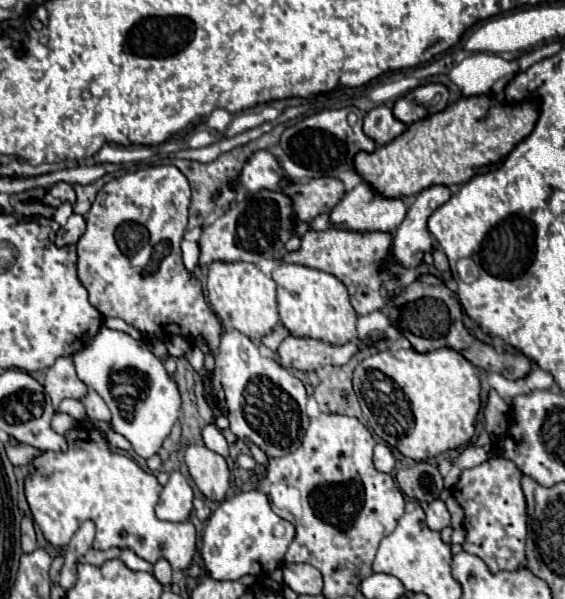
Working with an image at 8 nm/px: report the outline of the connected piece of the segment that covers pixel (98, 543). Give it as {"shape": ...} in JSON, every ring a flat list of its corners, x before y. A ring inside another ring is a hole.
{"shape":[[77,421,65,439,67,451,37,455,31,459,33,473,25,477,25,497,45,539,65,551,79,525,93,521,97,527,93,549,131,549,149,563,165,557,173,571,185,571,197,545,195,527,189,521,169,523,155,517,155,505,163,489,155,475,145,473,133,459,111,451,105,435,89,421],[83,433,97,433,97,437]]}

